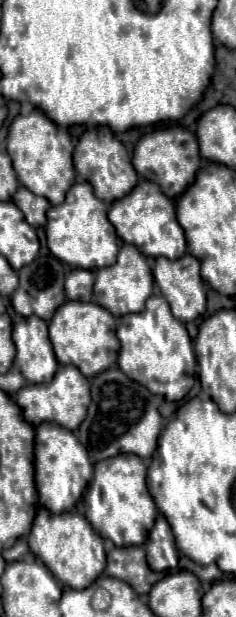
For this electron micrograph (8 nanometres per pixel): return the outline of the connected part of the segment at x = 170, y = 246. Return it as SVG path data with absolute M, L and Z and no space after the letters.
M142 180L128 196L116 200L108 210L108 220L114 224L118 236L124 242L140 248L144 256L166 256L170 260L176 260L186 252L186 238L184 230L176 222L174 202L166 198L160 192L158 184L152 184L150 180Z

